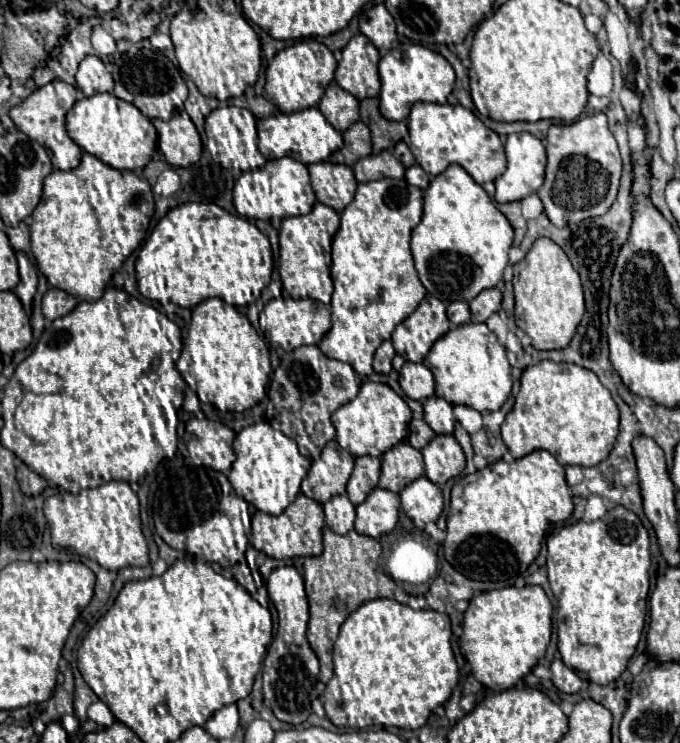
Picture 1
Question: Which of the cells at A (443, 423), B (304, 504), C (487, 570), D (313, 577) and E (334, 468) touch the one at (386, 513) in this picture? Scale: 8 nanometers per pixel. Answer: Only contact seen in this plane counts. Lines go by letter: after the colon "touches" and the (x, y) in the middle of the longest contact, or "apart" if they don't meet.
A: apart
B: apart
C: apart
D: touches (364, 534)
E: apart

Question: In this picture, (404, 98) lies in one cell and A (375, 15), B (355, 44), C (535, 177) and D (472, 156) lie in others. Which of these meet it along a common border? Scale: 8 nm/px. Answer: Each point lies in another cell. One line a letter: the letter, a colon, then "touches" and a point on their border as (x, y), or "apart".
A: touches (388, 50)
B: touches (379, 75)
C: apart
D: touches (422, 101)

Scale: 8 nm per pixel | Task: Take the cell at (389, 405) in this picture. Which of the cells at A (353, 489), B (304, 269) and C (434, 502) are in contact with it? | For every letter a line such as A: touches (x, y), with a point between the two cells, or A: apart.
A: touches (368, 455)
B: apart
C: apart

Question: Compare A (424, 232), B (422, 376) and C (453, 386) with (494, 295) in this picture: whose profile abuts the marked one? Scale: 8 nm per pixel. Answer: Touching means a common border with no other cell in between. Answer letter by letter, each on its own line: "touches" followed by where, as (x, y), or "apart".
A: touches (482, 291)
B: apart
C: touches (477, 321)

